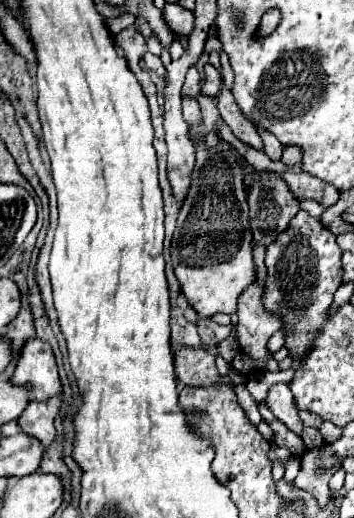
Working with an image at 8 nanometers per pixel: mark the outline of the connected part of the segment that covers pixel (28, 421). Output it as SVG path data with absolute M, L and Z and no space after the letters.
M57 395L49 397L47 401L29 401L21 417L17 419L17 425L23 433L35 437L43 447L49 447L55 437L55 415L59 411L61 399Z

